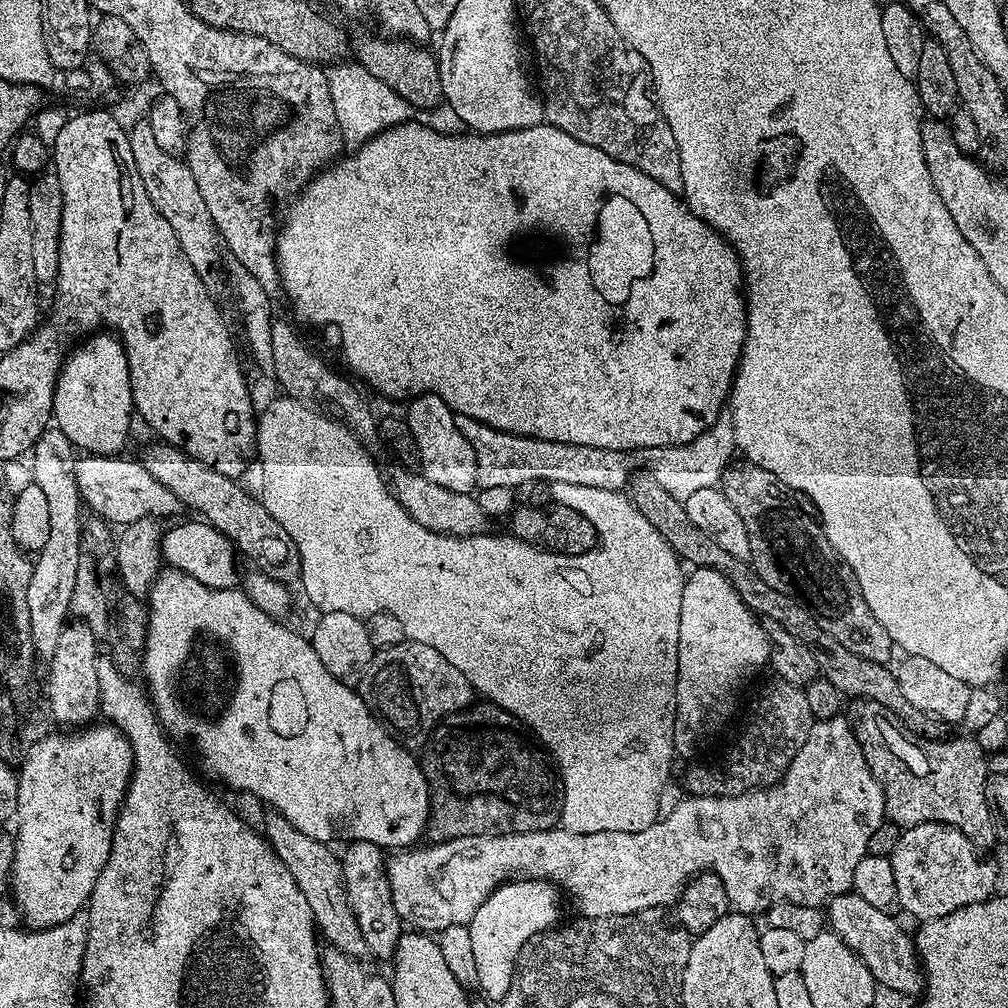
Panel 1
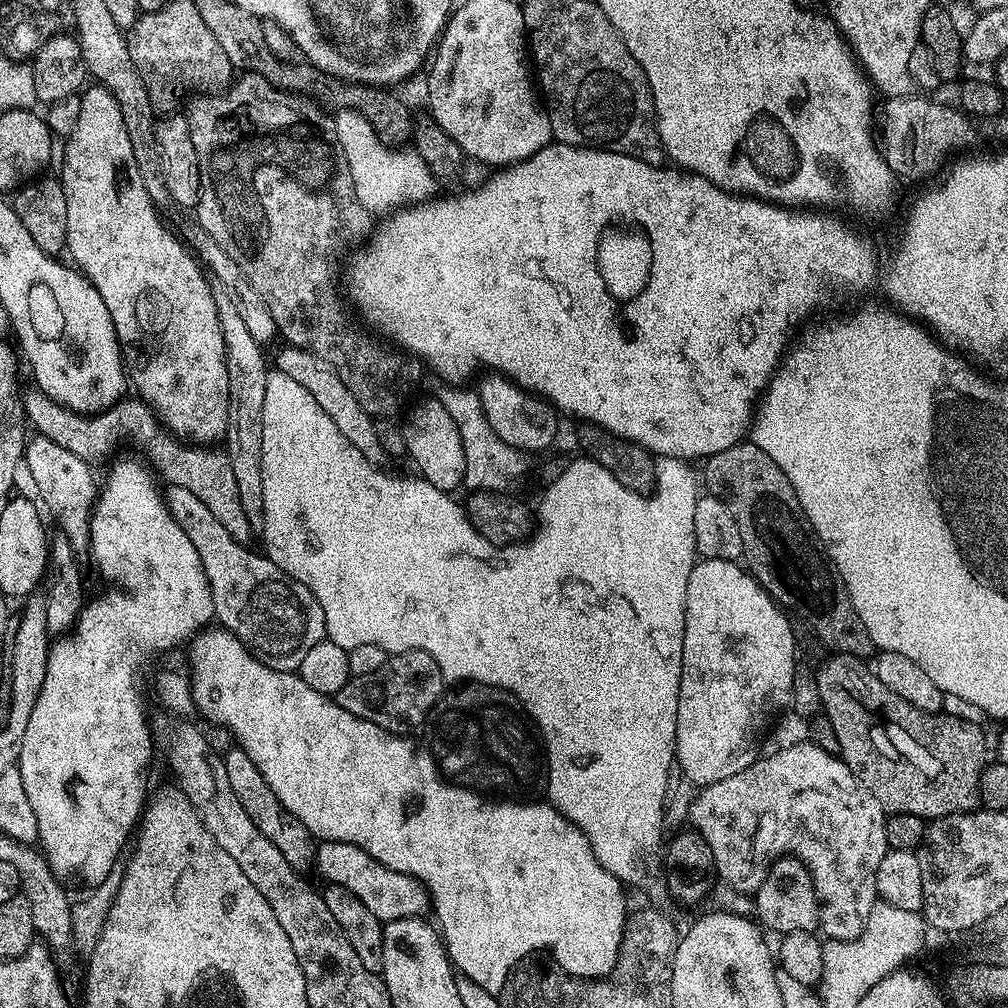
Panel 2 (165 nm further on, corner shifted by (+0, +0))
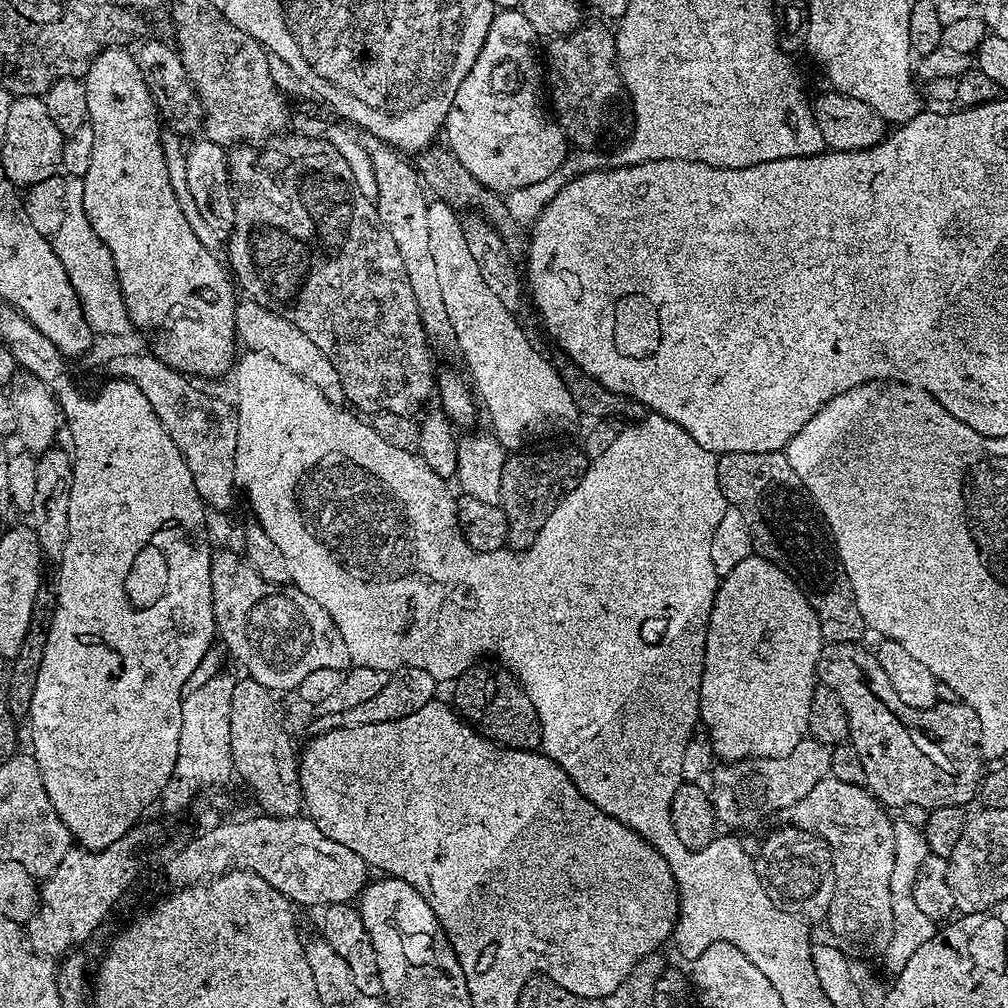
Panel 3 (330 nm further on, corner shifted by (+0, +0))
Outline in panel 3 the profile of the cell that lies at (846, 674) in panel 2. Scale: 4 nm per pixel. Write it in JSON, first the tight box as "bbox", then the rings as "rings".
{"bbox":[816,643,982,810],"rings":[[[859,643],[824,644],[818,658],[816,675],[819,683],[838,694],[838,702],[842,702],[846,710],[848,740],[862,760],[868,791],[888,810],[912,807],[931,810],[970,805],[971,800],[977,799],[982,779],[978,714],[962,703],[952,705],[938,702],[938,710],[934,710],[938,716],[936,720],[942,722],[942,734],[948,738],[934,738],[926,732],[918,732],[916,708],[912,708],[912,720],[906,720],[904,724],[892,724],[892,720],[884,716],[884,730],[866,730],[864,704],[868,704],[866,696],[872,692],[868,688],[872,682],[886,684],[886,673],[882,671],[882,666],[878,666],[875,651],[868,649],[867,652],[860,647],[864,646]]]}

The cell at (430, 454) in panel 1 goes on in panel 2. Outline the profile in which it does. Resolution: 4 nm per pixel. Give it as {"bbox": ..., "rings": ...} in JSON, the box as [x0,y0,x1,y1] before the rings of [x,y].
{"bbox":[405,398,468,491],"rings":[[[424,398],[405,417],[407,453],[413,456],[428,484],[440,491],[459,489],[467,477],[468,459],[463,436],[443,399]]]}

